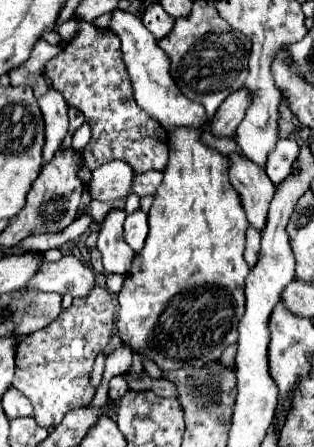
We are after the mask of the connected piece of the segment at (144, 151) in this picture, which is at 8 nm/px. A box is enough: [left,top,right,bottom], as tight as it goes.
[45,21,167,173]

